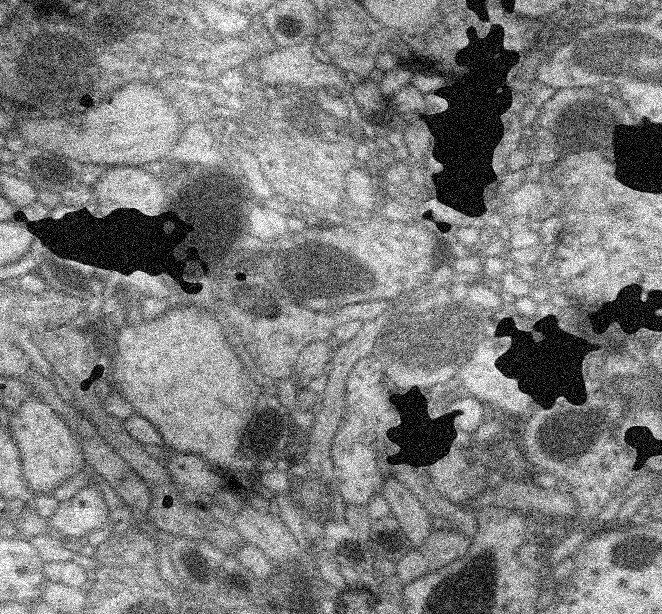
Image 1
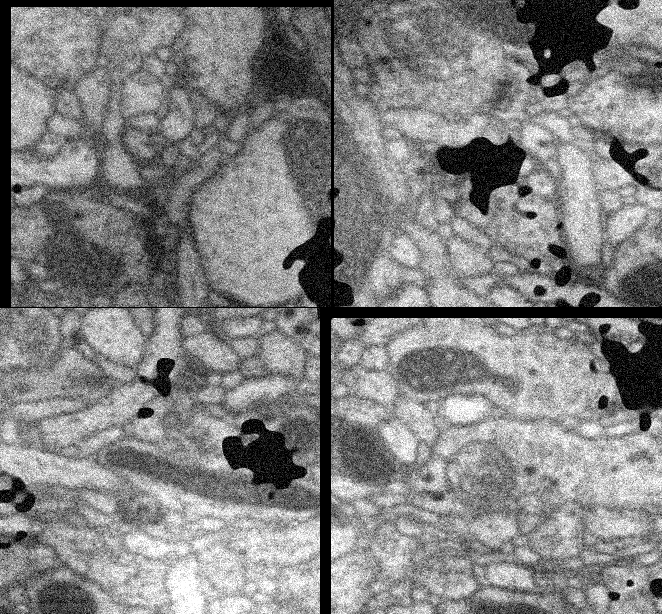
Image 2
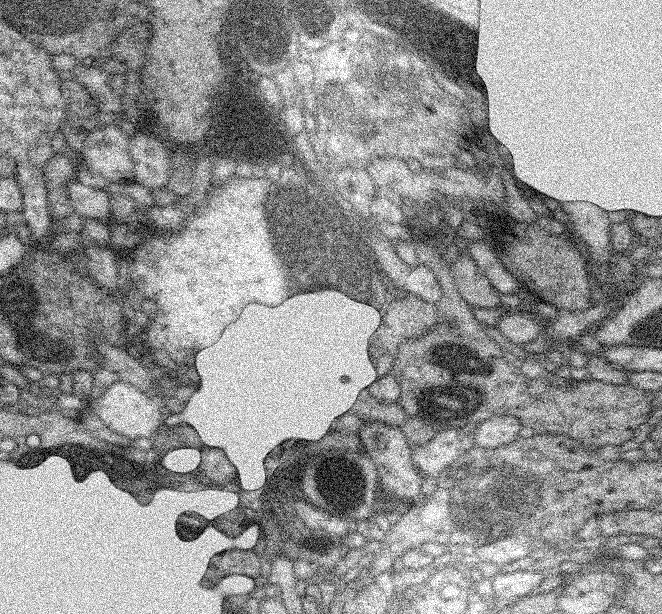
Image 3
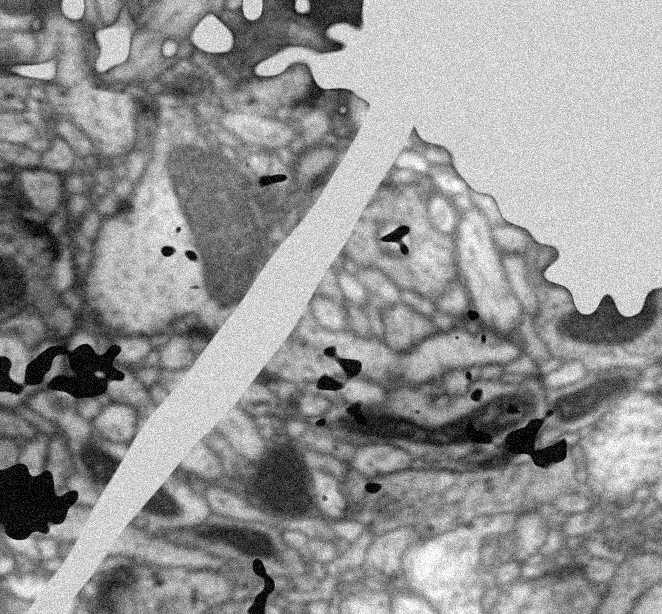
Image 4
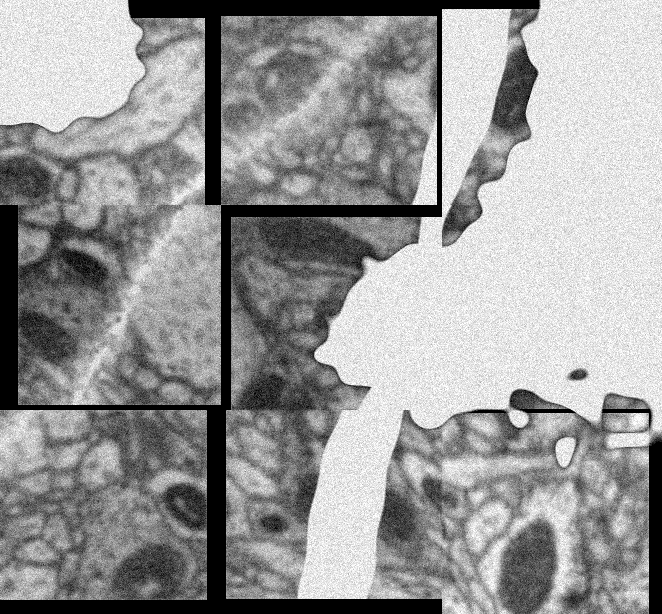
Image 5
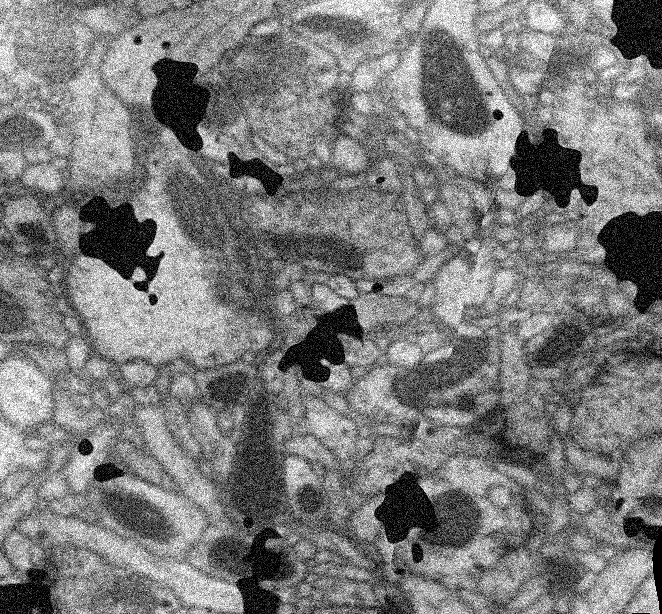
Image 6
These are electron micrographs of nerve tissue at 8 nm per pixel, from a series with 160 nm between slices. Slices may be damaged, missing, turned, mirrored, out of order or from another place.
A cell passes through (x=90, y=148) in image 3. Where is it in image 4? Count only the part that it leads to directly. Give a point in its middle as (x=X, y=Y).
(x=11, y=127)

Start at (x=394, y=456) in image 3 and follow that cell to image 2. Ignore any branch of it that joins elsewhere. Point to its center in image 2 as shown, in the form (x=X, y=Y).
(x=399, y=440)

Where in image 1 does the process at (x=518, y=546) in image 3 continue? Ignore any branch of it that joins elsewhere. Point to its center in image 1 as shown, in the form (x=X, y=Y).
(x=441, y=549)

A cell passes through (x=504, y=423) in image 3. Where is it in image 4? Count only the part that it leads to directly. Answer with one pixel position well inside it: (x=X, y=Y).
(x=376, y=461)

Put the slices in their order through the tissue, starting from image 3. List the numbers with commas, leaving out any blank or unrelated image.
3, 2, 4, 6, 5, 1

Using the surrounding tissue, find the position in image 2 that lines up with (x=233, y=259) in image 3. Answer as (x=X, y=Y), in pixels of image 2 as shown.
(x=250, y=176)

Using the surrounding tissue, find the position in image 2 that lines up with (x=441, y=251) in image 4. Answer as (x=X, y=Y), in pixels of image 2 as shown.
(x=541, y=221)

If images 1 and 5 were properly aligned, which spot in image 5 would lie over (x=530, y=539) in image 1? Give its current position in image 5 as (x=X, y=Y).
(x=575, y=502)

